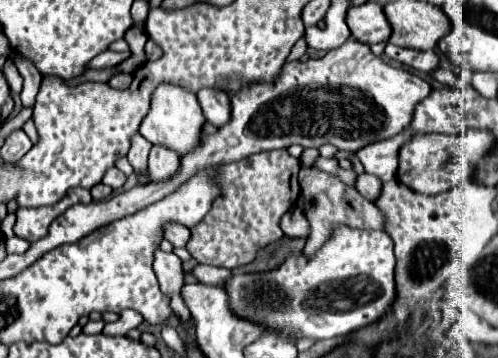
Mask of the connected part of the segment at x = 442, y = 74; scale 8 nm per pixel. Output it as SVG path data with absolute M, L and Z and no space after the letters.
M443 68L433 70L433 78L435 78L437 82L441 82L441 84L447 84L447 86L455 86L455 82L457 82L455 74L453 74L451 70L443 70Z

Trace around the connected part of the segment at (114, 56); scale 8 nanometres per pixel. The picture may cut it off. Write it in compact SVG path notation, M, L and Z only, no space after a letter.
M105 50L105 52L97 54L93 60L89 60L87 62L87 68L105 70L105 68L111 68L111 66L123 62L127 56L129 56L129 52L111 52L111 50Z

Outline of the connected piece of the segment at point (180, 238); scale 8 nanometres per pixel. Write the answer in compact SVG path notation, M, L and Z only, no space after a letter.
M171 224L169 228L165 228L165 240L169 240L175 248L185 248L189 238L191 238L191 230L181 228L181 224Z

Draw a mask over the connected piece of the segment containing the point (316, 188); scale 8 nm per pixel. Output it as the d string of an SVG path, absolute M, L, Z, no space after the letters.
M301 168L299 172L299 184L301 184L301 196L309 198L313 202L313 206L305 212L305 216L309 218L311 224L311 236L307 238L307 244L303 248L305 256L313 256L317 252L317 248L321 248L329 236L333 236L337 226L349 226L349 228L361 228L361 230L385 230L387 220L383 216L383 212L375 206L369 204L369 200L365 200L355 188L345 186L339 178L319 170L319 168Z

